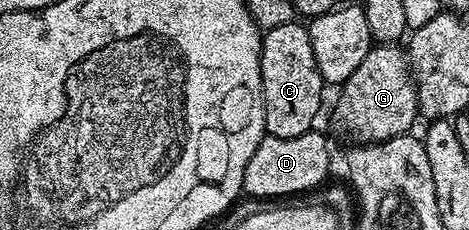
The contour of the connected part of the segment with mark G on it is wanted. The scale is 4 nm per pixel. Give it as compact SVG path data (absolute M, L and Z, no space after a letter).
M375 44L364 55L364 63L352 71L352 75L340 86L338 102L334 105L334 125L342 133L347 133L358 143L387 141L393 137L405 137L411 132L414 120L419 120L418 87L410 67L407 50L401 44Z

